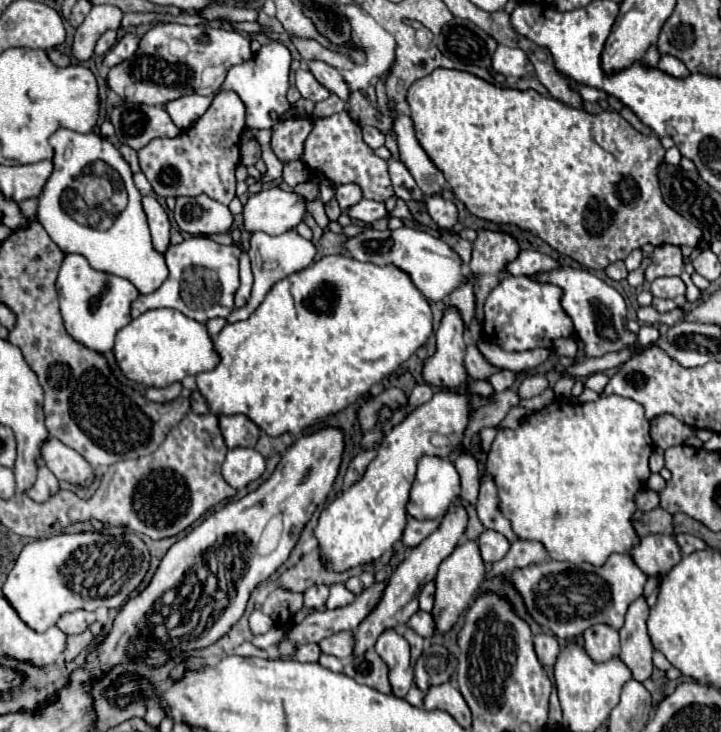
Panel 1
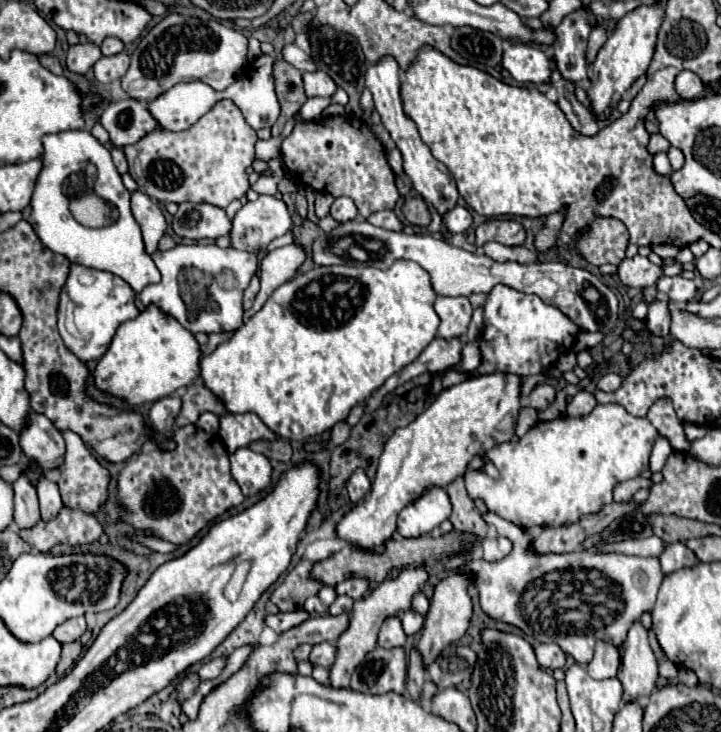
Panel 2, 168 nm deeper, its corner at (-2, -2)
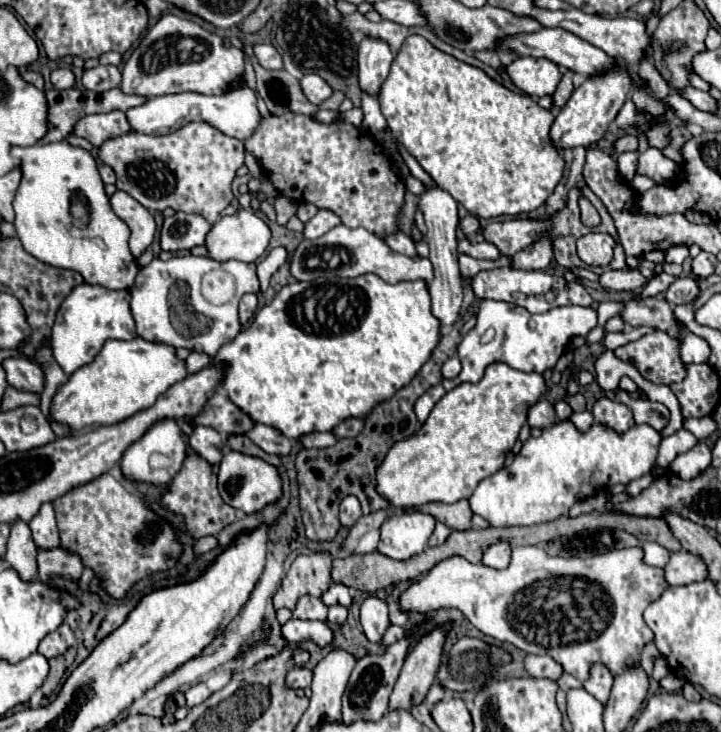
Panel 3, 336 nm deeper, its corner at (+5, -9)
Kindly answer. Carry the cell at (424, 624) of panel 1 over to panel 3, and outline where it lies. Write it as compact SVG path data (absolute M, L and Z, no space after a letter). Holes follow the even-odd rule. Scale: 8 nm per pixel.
M391 625L387 631L385 631L385 637L383 637L383 645L393 645L395 641L399 641L401 637L405 635L405 629L399 627L399 625Z

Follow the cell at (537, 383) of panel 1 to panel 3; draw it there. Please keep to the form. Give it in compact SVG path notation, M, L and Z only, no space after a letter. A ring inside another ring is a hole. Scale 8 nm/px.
M539 399L531 409L529 409L529 427L539 427L539 429L547 429L553 427L557 423L557 415L553 405L547 399Z

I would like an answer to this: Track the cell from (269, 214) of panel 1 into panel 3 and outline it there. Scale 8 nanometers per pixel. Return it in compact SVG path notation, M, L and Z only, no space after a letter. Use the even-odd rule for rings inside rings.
M239 209L237 213L229 215L229 217L221 217L217 223L213 223L213 227L207 233L205 239L205 247L209 251L209 257L213 257L215 261L245 261L245 263L255 263L267 249L271 239L271 231L269 227L253 213L253 211L245 211Z

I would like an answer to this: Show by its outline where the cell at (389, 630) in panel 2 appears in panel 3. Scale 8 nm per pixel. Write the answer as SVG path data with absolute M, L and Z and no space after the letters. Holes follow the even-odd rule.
M367 597L361 603L361 625L363 625L363 633L369 641L381 643L381 637L383 637L385 629L389 627L387 615L389 615L387 603L379 597Z

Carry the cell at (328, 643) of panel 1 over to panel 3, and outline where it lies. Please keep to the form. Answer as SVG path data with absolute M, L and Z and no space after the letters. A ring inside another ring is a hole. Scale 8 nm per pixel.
M291 667L287 671L285 685L289 685L291 689L305 689L311 685L311 677L313 677L313 671L309 671L305 667Z

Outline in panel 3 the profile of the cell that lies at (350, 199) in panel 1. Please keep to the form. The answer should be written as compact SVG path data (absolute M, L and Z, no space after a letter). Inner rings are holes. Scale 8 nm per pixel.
M321 209L321 211L317 211L317 215L315 215L313 219L309 219L309 221L305 223L305 227L303 227L303 237L313 241L313 239L321 237L323 233L327 233L329 229L333 229L333 227L337 227L337 225L341 225L341 219L339 219L333 211Z

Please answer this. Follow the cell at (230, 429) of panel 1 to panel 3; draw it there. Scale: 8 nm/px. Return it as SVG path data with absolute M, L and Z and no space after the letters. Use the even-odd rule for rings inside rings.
M257 423L249 433L247 437L257 443L263 451L267 453L273 453L273 455L279 455L279 457L285 457L291 453L293 449L293 441L289 441L289 437L285 437L283 433L277 433L277 429L269 427L269 425L261 425Z

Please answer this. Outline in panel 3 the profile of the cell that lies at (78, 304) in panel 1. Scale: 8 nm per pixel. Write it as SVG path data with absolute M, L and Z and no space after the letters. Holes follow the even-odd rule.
M83 283L71 291L57 312L57 321L51 329L53 357L61 369L71 375L79 367L91 363L107 339L133 339L135 321L129 311L129 293L111 291L101 285Z

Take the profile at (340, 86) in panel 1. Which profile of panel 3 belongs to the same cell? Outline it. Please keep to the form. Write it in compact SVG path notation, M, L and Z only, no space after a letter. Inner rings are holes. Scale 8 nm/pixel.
M255 45L253 47L253 55L257 57L259 65L265 69L283 69L283 61L281 55L277 53L277 49L273 45Z

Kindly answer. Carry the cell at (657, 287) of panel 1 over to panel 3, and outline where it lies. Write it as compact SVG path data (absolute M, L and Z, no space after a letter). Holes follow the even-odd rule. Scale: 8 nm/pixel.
M677 277L675 283L665 291L665 297L669 303L681 305L681 303L691 303L699 295L697 281L693 277Z

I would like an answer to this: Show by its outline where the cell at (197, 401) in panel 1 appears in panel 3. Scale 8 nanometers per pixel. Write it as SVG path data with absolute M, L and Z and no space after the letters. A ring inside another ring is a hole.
M197 425L193 429L193 433L189 435L189 447L203 457L205 461L209 461L211 465L217 465L223 457L223 449L225 449L225 439L211 427L203 427Z

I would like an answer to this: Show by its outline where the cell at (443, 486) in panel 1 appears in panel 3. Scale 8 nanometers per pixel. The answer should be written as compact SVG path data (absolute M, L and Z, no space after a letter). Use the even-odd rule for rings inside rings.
M419 511L389 517L381 525L381 541L377 545L377 551L397 561L415 557L427 547L433 527L435 517Z

